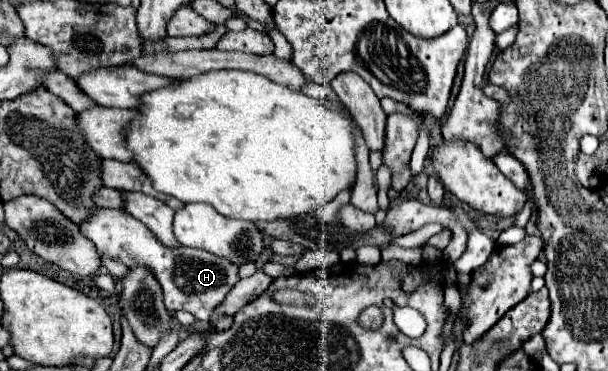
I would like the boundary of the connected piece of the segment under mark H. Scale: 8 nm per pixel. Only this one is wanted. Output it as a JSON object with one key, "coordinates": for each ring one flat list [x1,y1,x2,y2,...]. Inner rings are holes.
{"coordinates":[[98,208,94,214,80,224,80,230,86,238,90,238,100,254,108,254,114,260,126,266,146,266,150,268,164,290,164,304,170,312,186,310,194,314,198,320,208,322,214,308,226,298,226,294,234,288,238,278,238,268,226,258,218,258,210,252,196,250,196,248,176,248,170,250,162,246,156,236,136,218,132,218,124,210,106,210]]}

